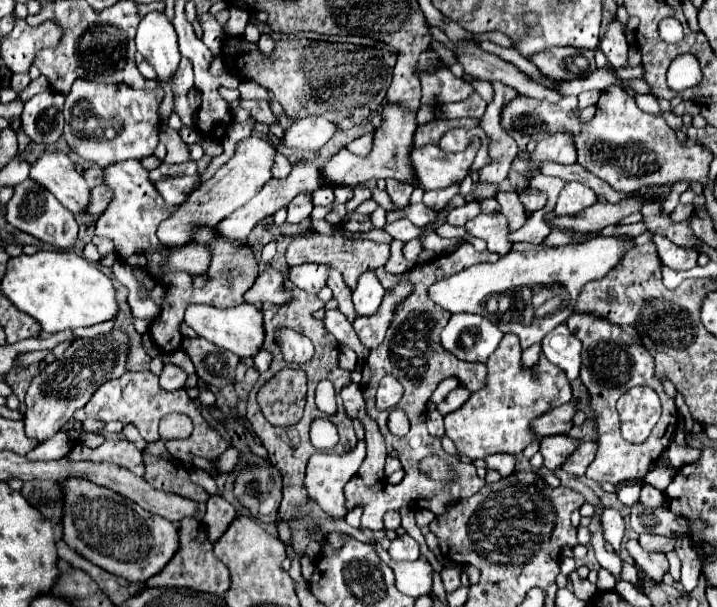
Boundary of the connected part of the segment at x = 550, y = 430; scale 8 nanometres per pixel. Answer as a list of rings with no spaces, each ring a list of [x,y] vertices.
[[[572,399],[570,403],[548,411],[546,415],[538,417],[532,423],[532,429],[538,437],[546,437],[546,435],[558,435],[558,433],[568,433],[572,429],[572,417],[578,411],[578,399]]]

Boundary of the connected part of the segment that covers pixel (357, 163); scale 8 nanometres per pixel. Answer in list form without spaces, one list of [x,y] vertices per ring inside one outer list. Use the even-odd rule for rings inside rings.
[[[384,105],[382,115],[384,115],[384,123],[374,131],[374,147],[370,155],[358,157],[358,155],[352,155],[348,149],[340,149],[336,155],[332,155],[330,159],[322,163],[320,177],[328,187],[338,187],[338,185],[356,187],[358,183],[368,181],[368,179],[388,179],[388,177],[414,185],[412,163],[408,159],[408,151],[412,149],[412,137],[416,131],[416,115],[396,105]]]

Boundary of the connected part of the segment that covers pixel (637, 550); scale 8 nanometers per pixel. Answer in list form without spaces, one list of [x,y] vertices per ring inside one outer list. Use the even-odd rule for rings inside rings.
[[[630,539],[626,543],[628,553],[632,555],[632,559],[636,561],[636,565],[650,575],[656,581],[662,581],[662,575],[668,571],[668,559],[664,553],[652,553],[652,551],[644,551],[636,539]]]

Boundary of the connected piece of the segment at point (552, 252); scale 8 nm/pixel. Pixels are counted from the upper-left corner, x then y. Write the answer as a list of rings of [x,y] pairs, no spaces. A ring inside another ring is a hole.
[[[614,235],[614,237],[592,237],[584,243],[550,247],[550,249],[532,249],[526,253],[510,253],[500,257],[496,263],[482,263],[464,269],[450,279],[434,283],[430,291],[430,299],[438,303],[442,309],[450,313],[476,313],[486,319],[492,319],[504,333],[516,333],[520,337],[522,349],[540,343],[554,327],[566,323],[566,319],[574,313],[576,299],[582,287],[590,281],[602,279],[612,271],[622,255],[634,249],[634,239],[630,235]],[[540,293],[544,303],[538,307],[534,299]]]

